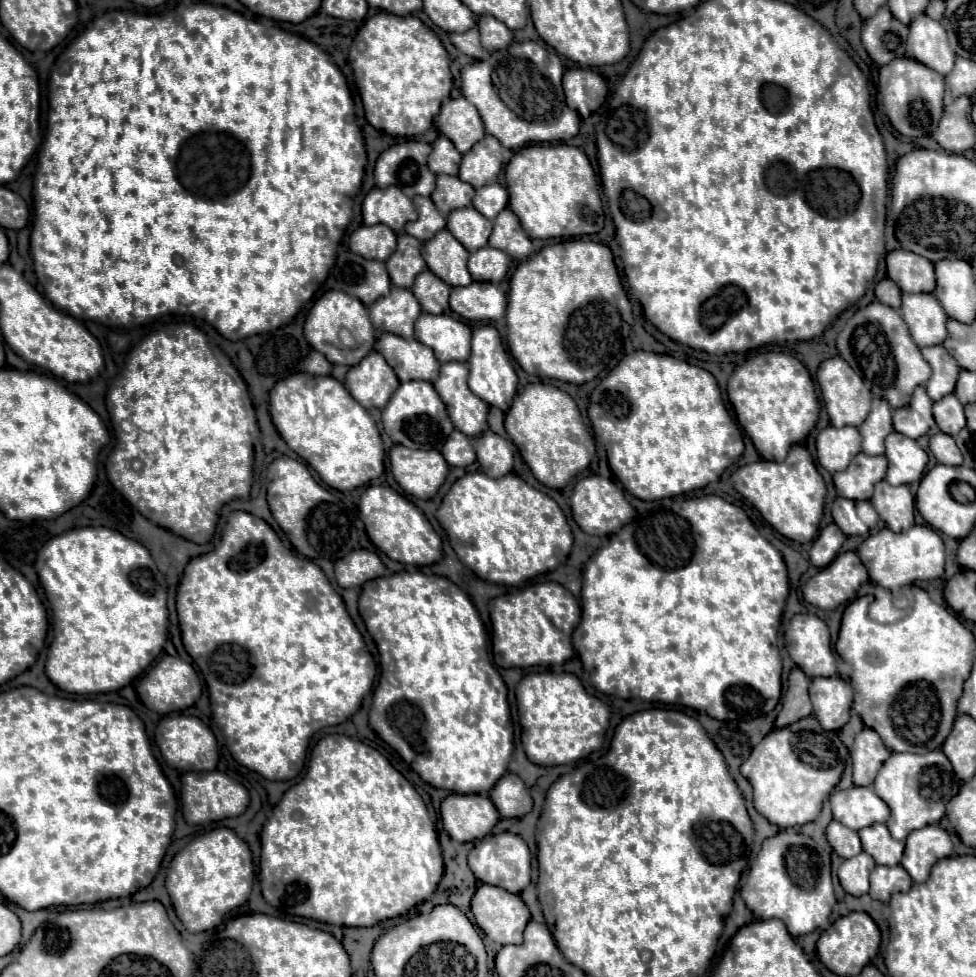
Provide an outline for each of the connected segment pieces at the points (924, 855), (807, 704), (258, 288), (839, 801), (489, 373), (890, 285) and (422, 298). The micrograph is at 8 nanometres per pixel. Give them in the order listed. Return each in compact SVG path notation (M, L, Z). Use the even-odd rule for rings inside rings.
M931 824L907 836L901 866L911 874L913 882L921 884L929 878L931 866L937 860L951 856L951 852L953 846L949 834L939 824Z
M793 668L789 674L789 688L783 696L783 708L775 720L777 728L791 726L791 722L797 722L799 718L811 716L811 700L807 694L811 678L807 678L799 668Z
M196 3L191 6L179 5L165 14L137 14L129 10L111 10L96 18L86 30L70 43L61 56L55 60L49 78L49 120L47 120L47 136L39 152L39 165L34 181L33 204L34 219L30 236L30 253L33 260L33 270L37 280L47 296L47 300L59 310L67 312L77 320L96 320L109 327L137 326L147 318L163 316L163 314L191 315L211 324L221 336L227 340L241 340L254 334L272 332L287 325L299 312L299 306L309 302L313 294L321 288L329 275L329 270L335 262L335 250L339 246L345 228L353 216L353 198L361 188L363 166L367 162L363 134L356 124L354 104L345 82L345 76L337 68L337 64L329 58L325 50L317 44L305 40L303 36L291 34L277 26L265 26L257 20L247 20L241 14L209 3Z
M851 786L831 794L833 818L851 830L861 830L875 822L887 822L889 806L875 794L871 786Z
M479 326L473 330L473 340L471 340L471 356L469 356L469 388L471 392L487 402L489 406L495 406L503 412L509 410L515 390L517 390L517 374L507 358L507 352L501 344L499 332L493 326Z
M889 278L881 280L881 282L875 286L875 298L877 298L879 302L891 306L891 308L899 308L899 306L901 306L901 290L899 290L899 286L897 286L893 280L889 280Z
M423 270L411 288L417 302L421 304L423 312L429 314L445 314L449 310L449 294L451 286L447 286L441 278L437 278L433 272Z

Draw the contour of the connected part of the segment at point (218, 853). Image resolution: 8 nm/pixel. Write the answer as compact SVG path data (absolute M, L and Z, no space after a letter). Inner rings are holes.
M215 828L181 848L167 870L165 888L177 918L189 932L205 932L221 924L223 916L245 904L253 884L253 856L245 840L229 828Z

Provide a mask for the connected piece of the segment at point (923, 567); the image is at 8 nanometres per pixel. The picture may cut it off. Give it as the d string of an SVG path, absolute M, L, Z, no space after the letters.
M911 526L907 532L891 532L883 528L881 532L869 536L857 550L859 558L867 566L871 582L897 590L905 584L913 584L917 580L935 580L945 572L945 546L941 536L929 526Z

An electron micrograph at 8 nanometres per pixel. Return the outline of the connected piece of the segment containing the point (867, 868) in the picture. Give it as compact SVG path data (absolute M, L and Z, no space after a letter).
M861 852L849 860L843 860L839 866L839 882L847 894L863 896L869 890L869 874L875 868L873 858L867 852Z

